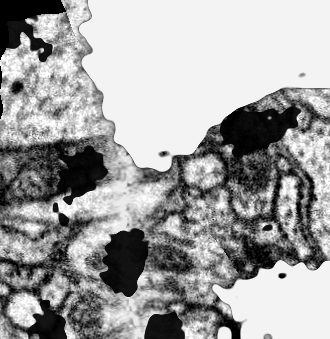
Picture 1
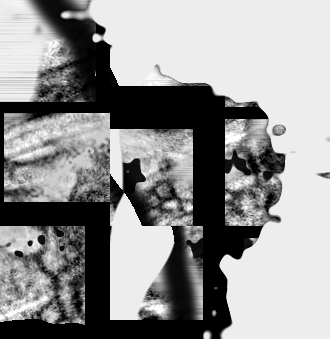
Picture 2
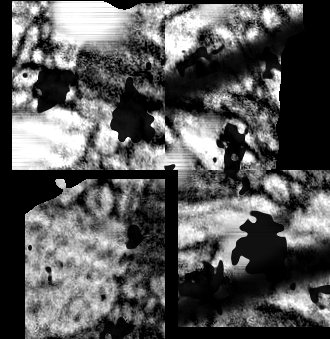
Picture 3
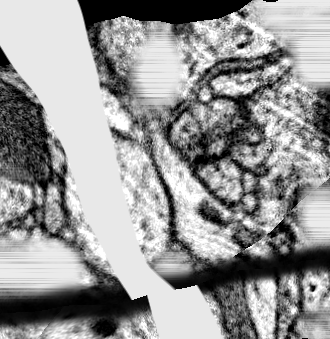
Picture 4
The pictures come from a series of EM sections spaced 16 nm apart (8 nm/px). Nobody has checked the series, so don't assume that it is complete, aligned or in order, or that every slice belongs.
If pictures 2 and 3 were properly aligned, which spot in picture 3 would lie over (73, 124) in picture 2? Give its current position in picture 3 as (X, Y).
(218, 212)

